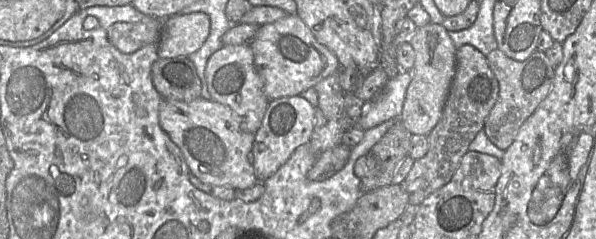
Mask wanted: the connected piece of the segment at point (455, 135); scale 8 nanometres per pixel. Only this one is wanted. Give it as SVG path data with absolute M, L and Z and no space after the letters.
M464 44L456 51L456 72L444 105L442 116L427 136L428 151L418 160L400 184L407 192L409 205L419 206L431 193L452 179L462 157L477 133L484 128L486 118L499 95L499 83L486 56L474 46Z

